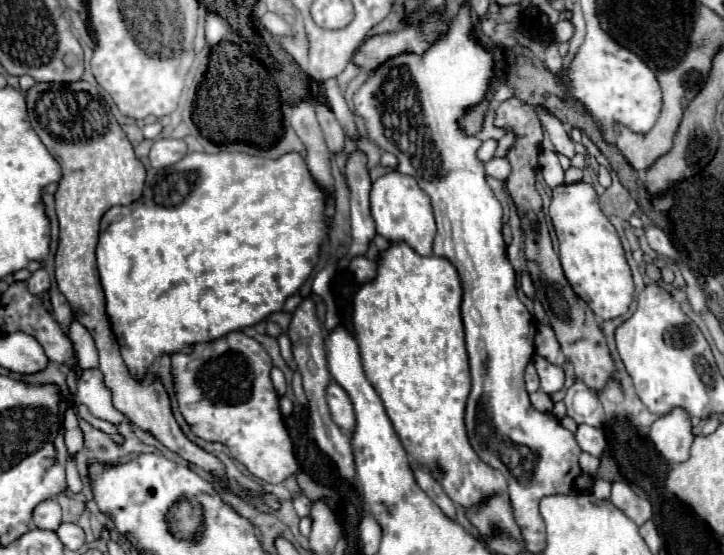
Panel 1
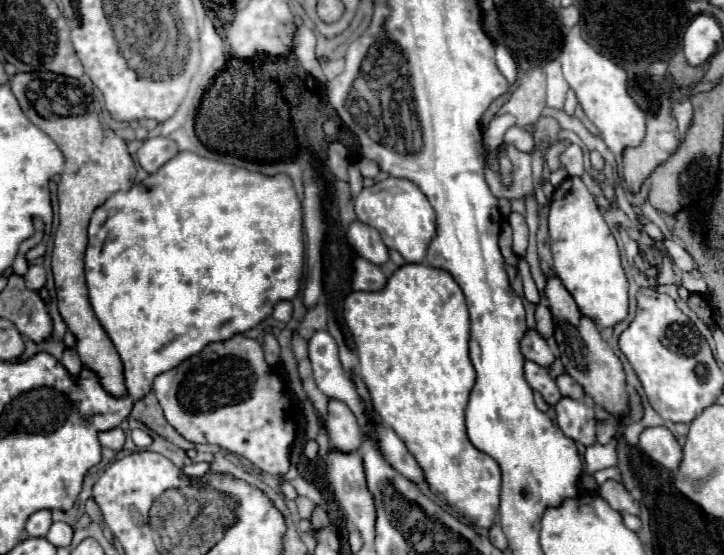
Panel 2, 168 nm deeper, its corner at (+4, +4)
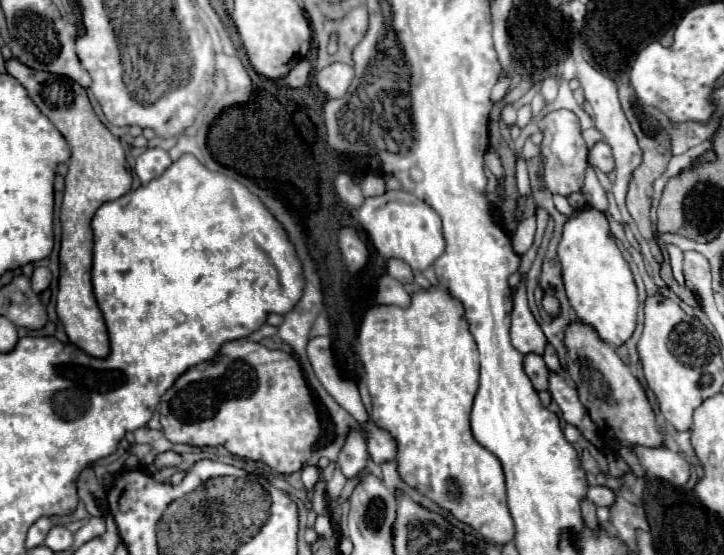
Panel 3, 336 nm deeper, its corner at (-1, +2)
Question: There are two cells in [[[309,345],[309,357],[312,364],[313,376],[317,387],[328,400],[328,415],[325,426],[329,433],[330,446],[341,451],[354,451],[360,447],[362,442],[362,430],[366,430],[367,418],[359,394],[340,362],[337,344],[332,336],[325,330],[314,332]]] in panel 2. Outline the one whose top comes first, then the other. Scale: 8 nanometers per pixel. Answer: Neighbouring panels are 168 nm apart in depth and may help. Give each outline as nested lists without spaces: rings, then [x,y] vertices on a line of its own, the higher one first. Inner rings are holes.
[[[325,330],[314,332],[309,345],[309,357],[317,387],[327,398],[346,403],[358,420],[362,430],[366,430],[367,418],[359,394],[340,362],[337,344]]]
[[[329,398],[325,426],[329,433],[330,446],[341,451],[354,451],[362,442],[362,429],[346,403]]]

